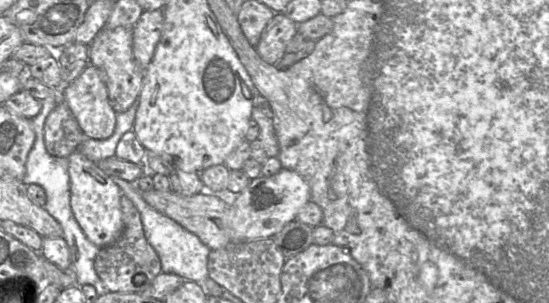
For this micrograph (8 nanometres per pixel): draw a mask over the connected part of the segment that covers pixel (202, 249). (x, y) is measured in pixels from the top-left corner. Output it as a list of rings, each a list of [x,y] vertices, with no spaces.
[[[112,177],[112,179],[120,187],[123,195],[131,200],[140,213],[145,237],[160,258],[162,273],[176,274],[185,281],[203,283],[208,278],[207,262],[211,251],[208,246],[197,235],[151,207],[142,198],[141,193],[134,188],[133,184],[118,177]]]

